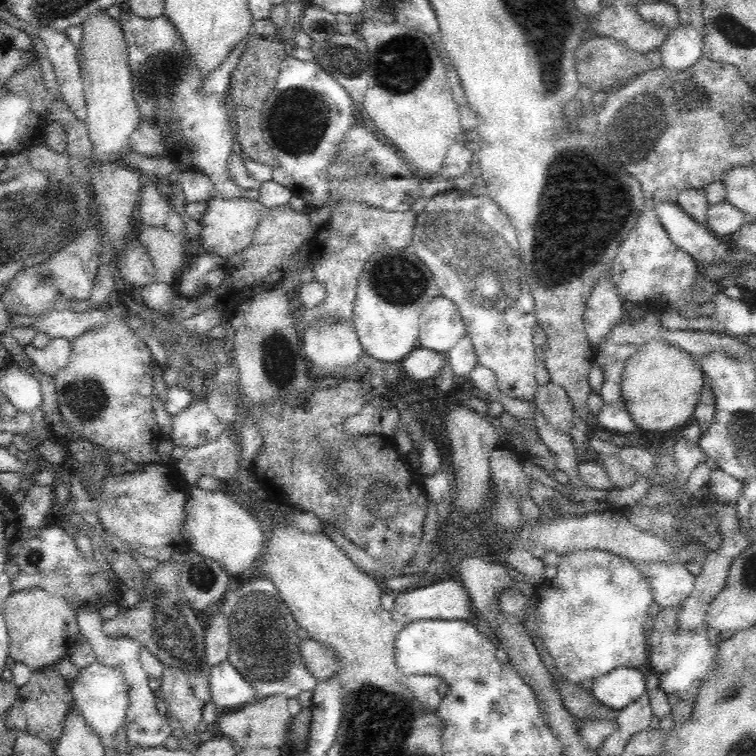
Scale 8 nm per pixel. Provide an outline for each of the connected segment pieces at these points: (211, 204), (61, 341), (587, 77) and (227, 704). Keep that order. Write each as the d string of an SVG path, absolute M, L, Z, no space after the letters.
M214 196L208 201L208 208L200 220L202 226L199 241L205 247L206 254L219 254L228 258L250 246L256 226L260 222L265 206L257 200L245 197L226 200L221 196Z
M55 338L51 339L48 345L42 349L36 348L32 344L22 347L26 356L40 372L54 377L60 368L68 364L72 350L71 344L72 341L65 338Z
M595 37L584 40L576 50L576 67L578 70L578 81L580 87L590 88L592 93L598 91L611 92L620 83L627 83L636 76L650 70L656 70L663 66L662 54L659 48L640 54L625 47L624 44L608 37Z
M228 661L211 668L209 676L211 702L218 711L223 708L238 708L257 695L255 686L246 680Z

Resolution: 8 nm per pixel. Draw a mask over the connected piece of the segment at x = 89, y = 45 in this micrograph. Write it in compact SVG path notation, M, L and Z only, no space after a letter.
M104 10L88 16L81 26L84 32L78 56L88 112L84 123L93 146L94 159L115 159L129 151L130 134L141 121L133 98L128 46L119 19L110 17Z

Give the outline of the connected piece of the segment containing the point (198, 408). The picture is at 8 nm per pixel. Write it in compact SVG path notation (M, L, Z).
M194 401L172 417L171 440L175 446L196 448L216 440L224 425L208 409L206 401Z

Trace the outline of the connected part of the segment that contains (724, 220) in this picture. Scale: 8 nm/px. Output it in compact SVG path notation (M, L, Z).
M726 200L710 205L705 220L707 227L716 235L735 233L748 222L754 222L754 220Z

